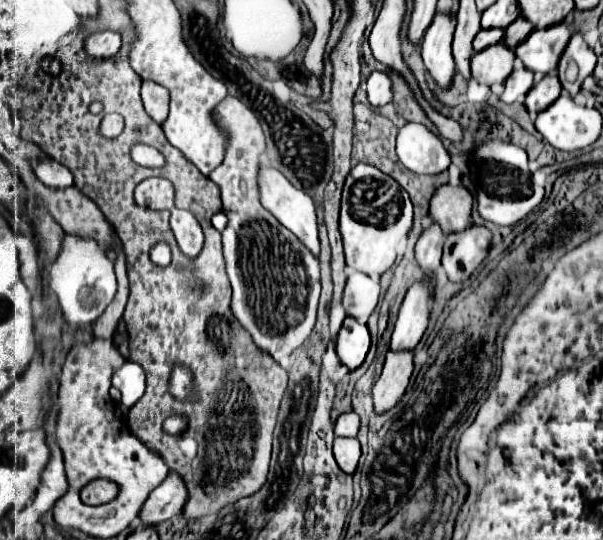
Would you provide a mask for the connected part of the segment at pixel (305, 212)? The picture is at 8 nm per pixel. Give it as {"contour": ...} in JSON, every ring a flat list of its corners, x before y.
{"contour":[[260,167,258,173,258,185,260,185,260,201,262,205,284,225,288,227,292,233,296,233,296,237,300,237,300,241,304,241,304,245,308,245,308,249,312,249,312,253,320,253,320,241,318,241,318,229,316,229,316,213,314,213,314,201,302,191,296,189,294,185,288,183,288,179,274,167]]}

